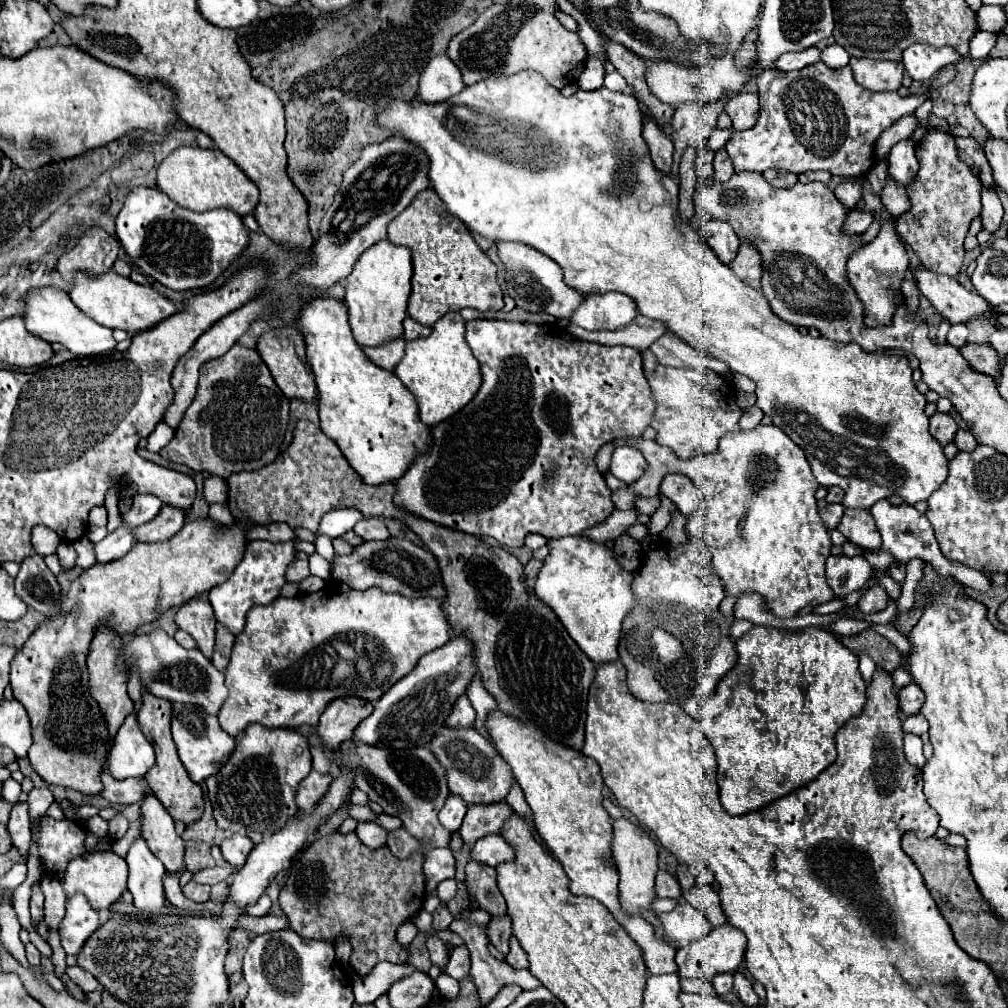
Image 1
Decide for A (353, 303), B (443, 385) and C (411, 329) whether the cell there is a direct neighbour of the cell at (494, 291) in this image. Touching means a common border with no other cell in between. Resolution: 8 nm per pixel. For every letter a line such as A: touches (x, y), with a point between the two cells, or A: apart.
A: touches (412, 269)
B: touches (444, 315)
C: touches (418, 321)

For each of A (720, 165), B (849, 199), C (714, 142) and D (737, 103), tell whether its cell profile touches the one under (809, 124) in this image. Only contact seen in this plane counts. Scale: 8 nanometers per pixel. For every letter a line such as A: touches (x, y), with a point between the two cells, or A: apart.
A: touches (730, 159)
B: touches (854, 178)
C: touches (729, 139)
D: touches (757, 115)

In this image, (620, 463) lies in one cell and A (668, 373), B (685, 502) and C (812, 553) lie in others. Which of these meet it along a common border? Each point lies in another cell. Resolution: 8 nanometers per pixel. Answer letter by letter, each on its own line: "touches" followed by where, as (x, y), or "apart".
A: apart
B: apart
C: touches (646, 461)

